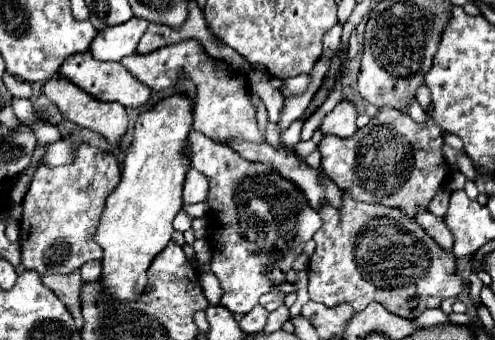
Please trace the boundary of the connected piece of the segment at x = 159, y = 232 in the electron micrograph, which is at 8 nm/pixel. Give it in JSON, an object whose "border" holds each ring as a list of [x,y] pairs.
{"border":[[[172,94],[158,104],[154,104],[150,110],[142,112],[134,126],[134,140],[130,144],[130,150],[124,160],[122,180],[120,184],[110,192],[106,200],[106,208],[102,212],[98,230],[96,230],[96,242],[102,246],[102,284],[106,286],[106,292],[110,298],[118,300],[130,300],[134,296],[140,296],[146,286],[146,270],[154,256],[162,252],[172,236],[172,220],[182,208],[182,186],[188,174],[188,168],[192,168],[190,150],[188,150],[188,134],[192,130],[192,100],[186,94]]]}

